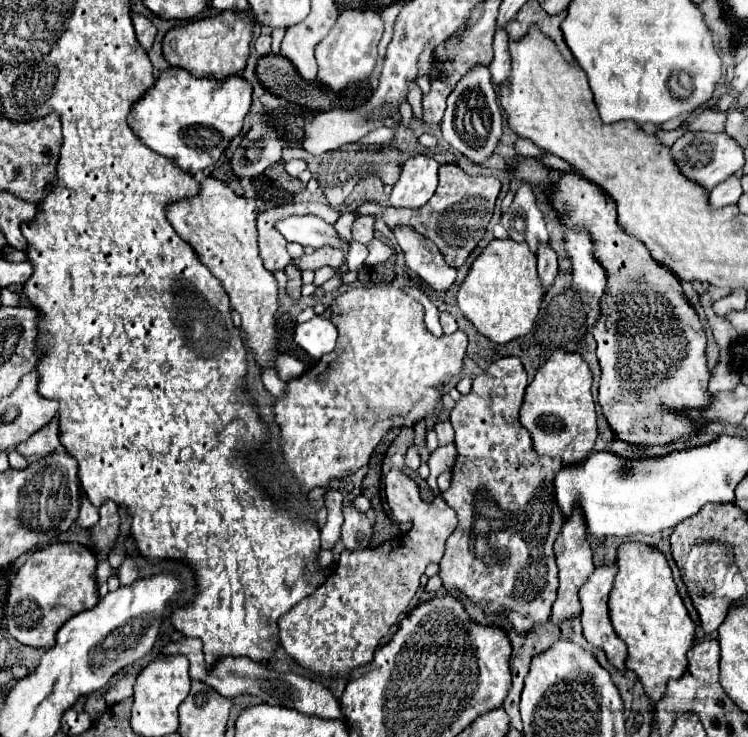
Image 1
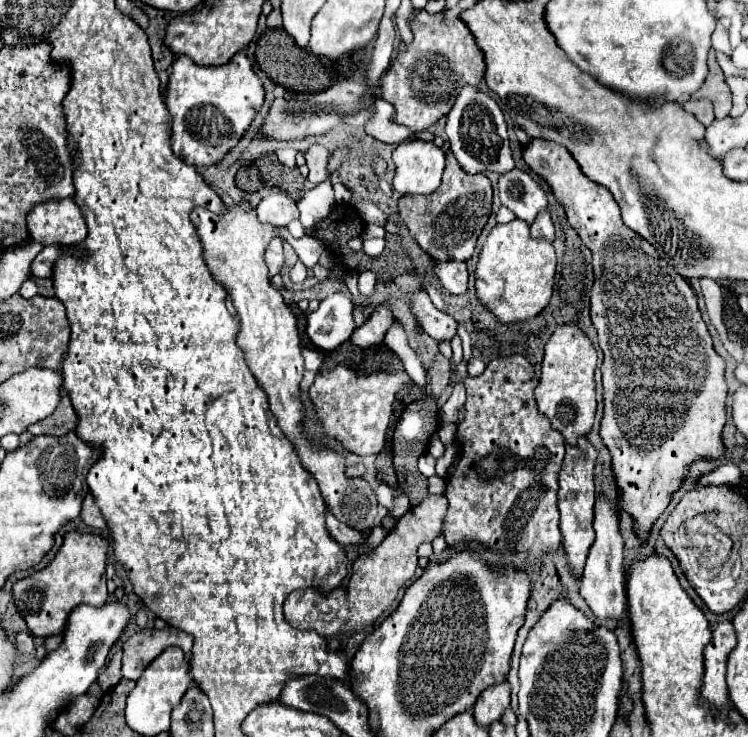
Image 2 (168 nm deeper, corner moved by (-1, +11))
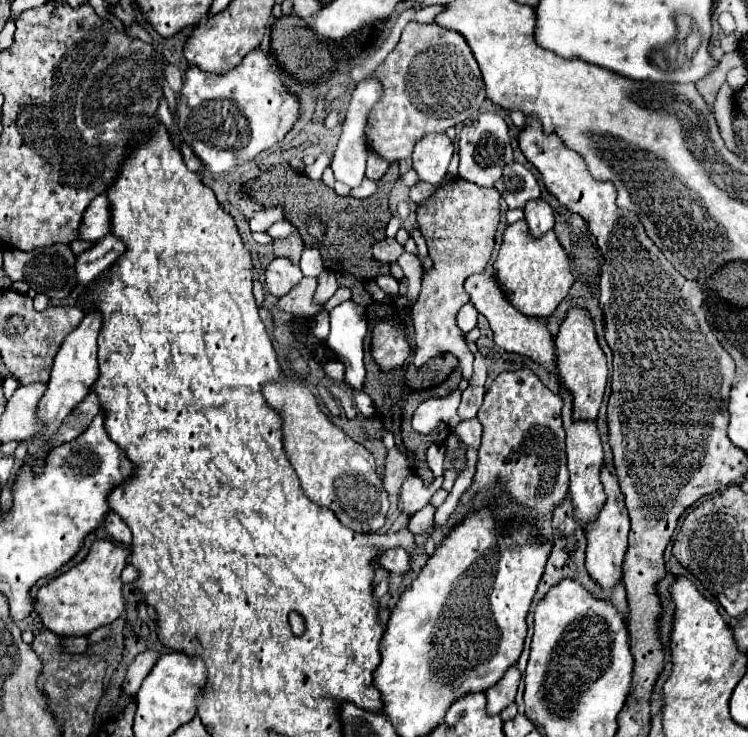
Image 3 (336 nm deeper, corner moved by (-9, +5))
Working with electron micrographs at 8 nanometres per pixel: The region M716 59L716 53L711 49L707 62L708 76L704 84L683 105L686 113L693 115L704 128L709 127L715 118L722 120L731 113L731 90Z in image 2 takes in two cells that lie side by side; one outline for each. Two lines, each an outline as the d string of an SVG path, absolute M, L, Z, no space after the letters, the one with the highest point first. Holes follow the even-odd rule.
M710 50L708 57L708 76L693 95L692 100L708 99L713 103L715 118L722 120L731 113L731 90L726 82L727 77L724 76L724 71L716 61L716 53Z
M697 99L686 101L683 108L686 110L686 113L693 115L694 118L704 125L704 128L710 126L710 123L714 121L715 114L713 110L713 103L708 99Z

